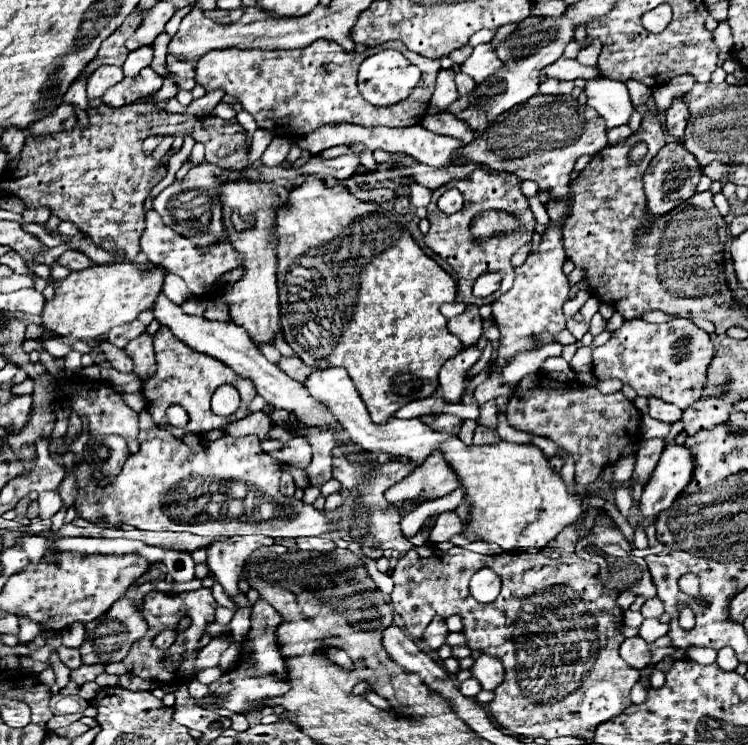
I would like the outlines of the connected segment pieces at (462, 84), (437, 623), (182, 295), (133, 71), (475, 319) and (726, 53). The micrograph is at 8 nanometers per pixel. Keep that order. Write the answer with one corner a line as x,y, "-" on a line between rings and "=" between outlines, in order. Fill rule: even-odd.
462,72
456,74
456,88
458,88
460,96
462,96
464,92
470,92
474,86
476,86
476,82
474,82
470,76
466,76
466,74
462,74
=
434,618
426,632
424,632
424,642
432,648
432,650
438,650
444,642
446,642
446,636
448,636
448,628
446,628
446,620
440,620
440,618
=
166,272
162,294
164,294
168,300
172,300
174,304
182,304
182,302
186,302
188,298
196,298
192,292
188,292
188,286
184,284
184,280
180,280
176,274
170,274
170,272
=
144,46
144,48
136,48
128,54
126,62
124,62
124,74
126,76
138,76
138,72
146,66
150,66
152,62
152,46
=
468,304
466,310
454,318
448,320
448,330
456,336
460,336
464,346
476,344
478,336
482,334
482,318
478,314
476,304
=
724,22
724,24
718,24
718,28
714,30
714,40
718,44
718,52
720,52
720,58
722,60
728,60
732,56
732,32
730,32
730,26

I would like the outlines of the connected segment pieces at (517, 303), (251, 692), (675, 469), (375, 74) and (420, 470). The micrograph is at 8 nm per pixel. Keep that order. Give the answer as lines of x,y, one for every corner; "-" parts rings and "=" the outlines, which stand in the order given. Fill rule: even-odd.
554,202
554,204
548,204
548,214
552,224
547,225
538,250
532,252
528,260
516,268
514,286
492,304
494,322
500,330
500,344
496,350
498,356
492,360
488,378
500,378
504,366
518,352
534,350
544,344
550,344
566,328
562,306
568,300
570,286
568,286
568,278
562,272
562,264
567,258
564,256
561,222
566,218
568,208
564,202
=
262,598
256,600
256,604
252,606
252,626
250,626
250,632
244,642
244,644
252,644
252,652
244,654
234,670
224,672
216,682
212,682
208,686
212,694
226,694
228,696
228,700
222,704
224,708
228,708
232,712
262,710
266,700
276,698
276,696
284,696
290,690
286,660
284,660
282,648
276,640
276,628
280,626
280,622
282,622
282,616
266,600
262,600
=
670,442
652,474
652,480
644,486
640,498
640,514
656,516
662,510
668,510
678,494
692,482
694,476
694,456
692,448
678,446
=
380,50
380,52
368,56
360,64
360,72
358,72
360,92
362,92
364,100
368,100
374,106
390,106
390,104
404,100
416,88
418,82
420,82
418,66
410,64
398,50
=
436,450
410,476
388,488
384,498
392,504
400,504
400,500
434,500
450,494
456,486
460,486
456,472
452,472
444,454

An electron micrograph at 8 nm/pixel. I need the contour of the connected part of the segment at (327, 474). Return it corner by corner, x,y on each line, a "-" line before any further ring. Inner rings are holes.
296,420
296,434
304,436
312,446
312,462
304,468
308,474
310,486
322,486
326,480
332,478
332,458
334,448
338,446
338,432
334,428
320,428
320,426
306,426

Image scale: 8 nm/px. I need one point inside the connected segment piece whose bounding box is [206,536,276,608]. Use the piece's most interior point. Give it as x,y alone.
226,559

